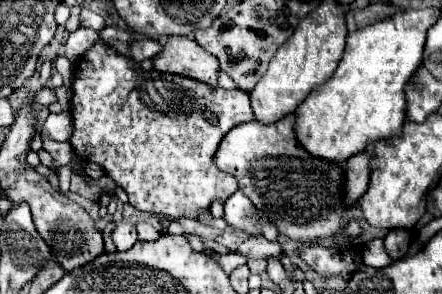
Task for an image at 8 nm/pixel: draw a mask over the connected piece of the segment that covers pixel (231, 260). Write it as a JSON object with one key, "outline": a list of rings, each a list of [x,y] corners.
{"outline":[[[214,253],[214,257],[218,258],[218,263],[227,275],[230,275],[231,272],[238,266],[247,264],[248,262],[247,258],[237,253]]]}

